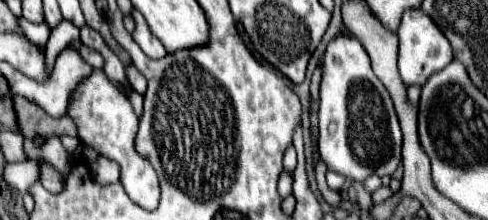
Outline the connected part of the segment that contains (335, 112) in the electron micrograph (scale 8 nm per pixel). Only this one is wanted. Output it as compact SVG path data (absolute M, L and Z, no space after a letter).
M338 34L326 48L320 82L320 156L328 170L362 182L370 174L392 176L402 162L402 130L390 92L370 66L370 58L356 36Z

